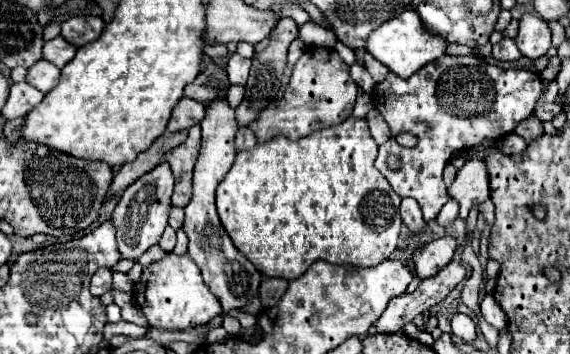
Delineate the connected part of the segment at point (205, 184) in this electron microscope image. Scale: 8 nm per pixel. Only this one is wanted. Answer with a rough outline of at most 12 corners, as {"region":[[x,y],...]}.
{"region":[[225,98],[201,122],[183,230],[223,312],[245,306],[263,274],[233,246],[215,190],[237,156]]}

